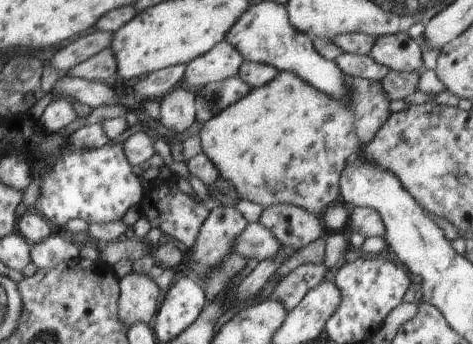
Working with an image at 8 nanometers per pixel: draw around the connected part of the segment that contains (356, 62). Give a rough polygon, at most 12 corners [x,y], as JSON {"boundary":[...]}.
{"boundary":[[342,52],[335,62],[346,77],[379,81],[390,73],[371,55]]}

